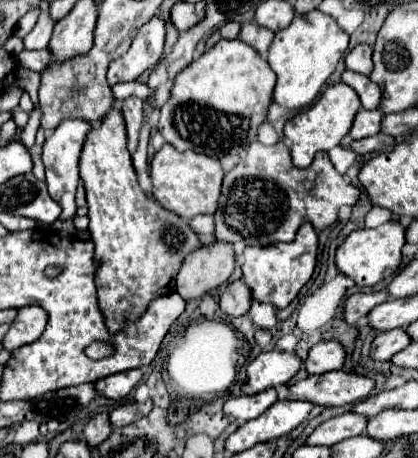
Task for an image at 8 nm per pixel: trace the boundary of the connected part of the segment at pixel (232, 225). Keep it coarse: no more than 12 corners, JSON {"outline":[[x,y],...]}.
{"outline":[[286,143],[248,147],[224,175],[216,239],[324,231],[360,191],[328,153],[292,165]]}

